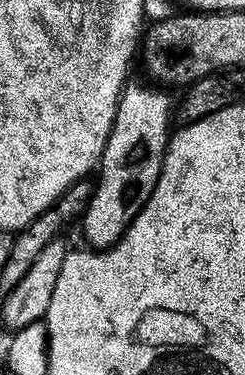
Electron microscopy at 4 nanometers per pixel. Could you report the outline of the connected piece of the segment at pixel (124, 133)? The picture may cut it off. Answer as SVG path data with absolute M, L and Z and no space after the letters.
M126 83L121 93L115 122L101 155L101 177L96 177L93 197L79 220L85 240L90 244L86 245L93 250L112 248L125 235L147 198L151 198L151 190L155 190L155 182L161 173L171 135L169 123L175 120L175 100L173 104L164 87L144 83Z

